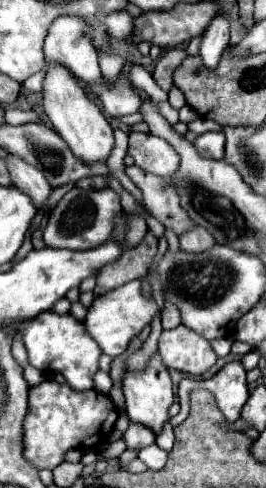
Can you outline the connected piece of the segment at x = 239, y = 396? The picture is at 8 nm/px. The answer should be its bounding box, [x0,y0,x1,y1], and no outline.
[171,362,249,426]

